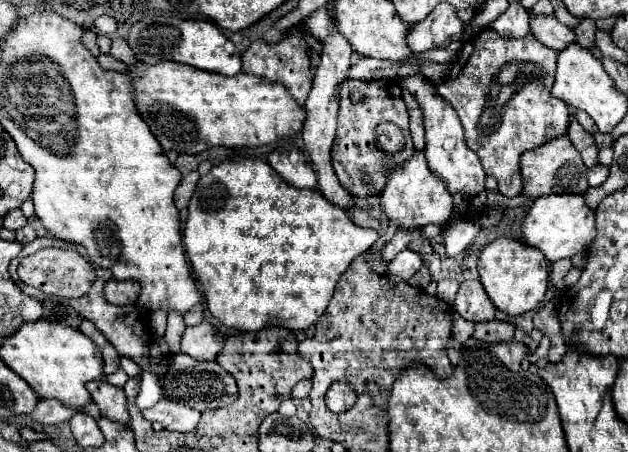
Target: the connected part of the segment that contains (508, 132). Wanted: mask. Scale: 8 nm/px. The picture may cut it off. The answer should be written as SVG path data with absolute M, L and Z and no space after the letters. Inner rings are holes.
M487 28L481 34L467 40L453 60L447 78L435 86L437 94L447 100L465 130L467 146L479 156L485 174L493 176L499 182L499 192L505 196L519 196L523 192L523 178L519 158L523 152L543 146L547 140L565 136L571 116L569 106L551 94L551 86L555 82L555 66L557 66L557 52L543 46L535 36L525 36L519 40L503 38L495 30Z

